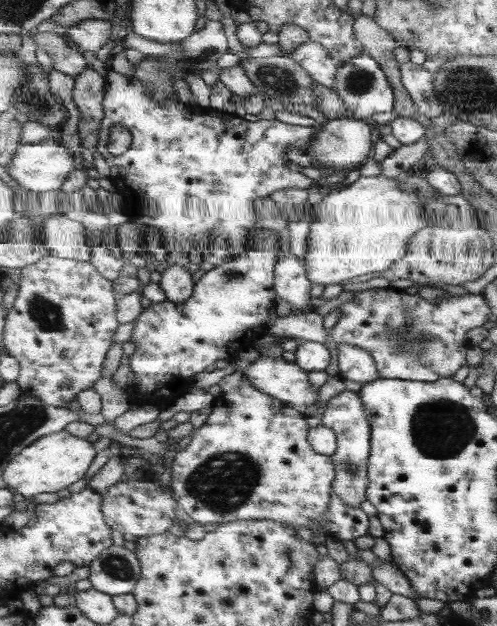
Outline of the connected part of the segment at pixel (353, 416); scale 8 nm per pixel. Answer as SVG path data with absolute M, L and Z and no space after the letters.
M344 390L325 405L320 415L321 423L335 431L338 437L337 451L331 456L335 464L336 476L333 480L334 494L347 505L359 507L367 501L367 490L370 482L369 464L372 450L371 424L364 412L359 391Z

